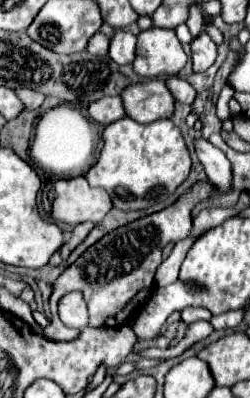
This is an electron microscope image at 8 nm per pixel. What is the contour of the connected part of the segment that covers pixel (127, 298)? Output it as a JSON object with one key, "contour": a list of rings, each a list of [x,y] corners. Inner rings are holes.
{"contour":[[[197,181],[185,191],[173,205],[141,217],[129,225],[123,225],[95,245],[91,245],[73,265],[69,265],[53,283],[53,293],[49,297],[51,305],[51,323],[45,327],[45,337],[53,341],[71,341],[79,331],[67,329],[57,317],[57,303],[69,291],[81,291],[83,299],[89,309],[89,325],[91,327],[123,327],[125,323],[133,321],[137,313],[145,307],[147,297],[153,291],[153,277],[157,267],[161,265],[161,251],[163,245],[171,241],[179,241],[189,235],[191,231],[191,209],[199,201],[213,199],[219,191],[217,185],[209,181]]]}

